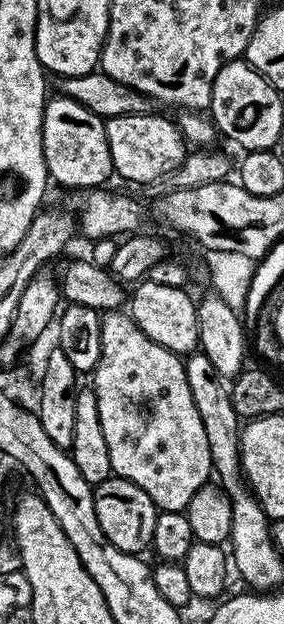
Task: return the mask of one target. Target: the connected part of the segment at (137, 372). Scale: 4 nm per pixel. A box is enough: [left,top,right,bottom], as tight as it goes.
[90,309,213,512]

